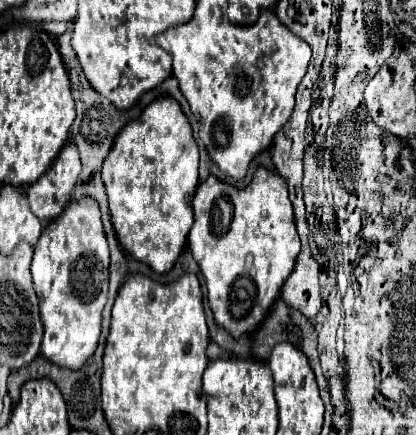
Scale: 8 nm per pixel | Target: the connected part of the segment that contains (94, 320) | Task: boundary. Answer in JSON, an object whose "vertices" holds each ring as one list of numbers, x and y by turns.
{"vertices":[[85,196,85,200,69,202,65,206,65,212,61,212,61,216,57,216,57,220,53,220,43,230,39,242,35,244,31,274,39,298,41,322,45,328,41,354,47,360,53,360,55,364,61,364,65,368,73,368,73,370,81,368,97,348,99,334,101,334,101,312,107,302,107,286,109,286,109,246,103,232,97,200]]}

